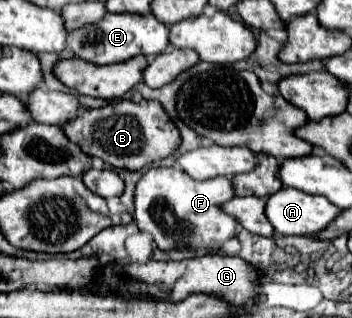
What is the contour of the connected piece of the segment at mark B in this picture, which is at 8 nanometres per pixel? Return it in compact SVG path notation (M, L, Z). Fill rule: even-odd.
M116 100L104 108L82 110L80 118L74 118L68 126L64 126L64 132L72 138L72 142L84 146L84 150L88 150L94 158L130 172L138 172L156 160L172 156L182 142L176 124L168 118L158 100L140 100L138 104L132 100Z

